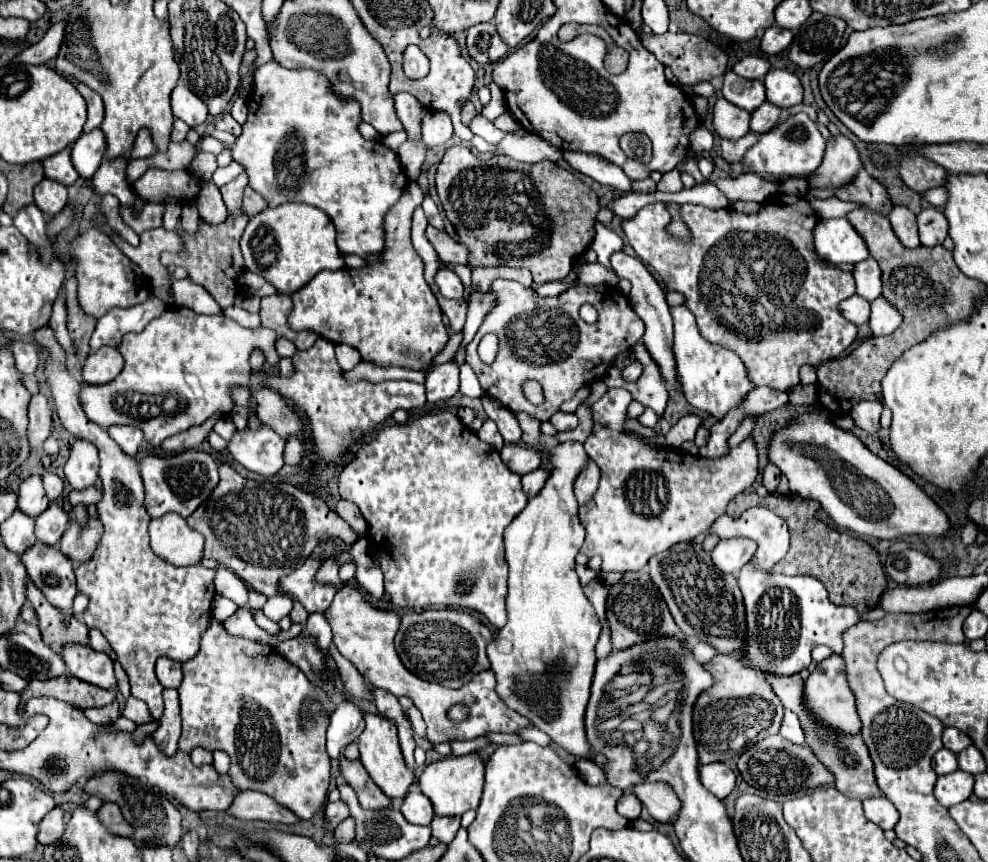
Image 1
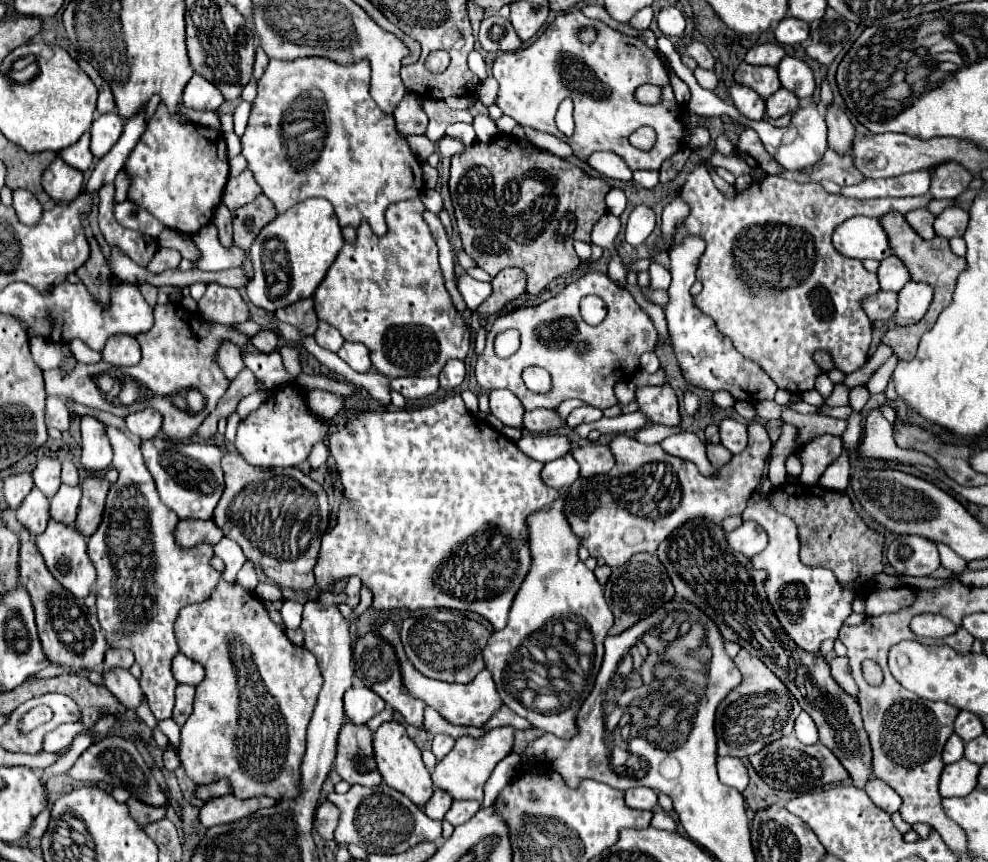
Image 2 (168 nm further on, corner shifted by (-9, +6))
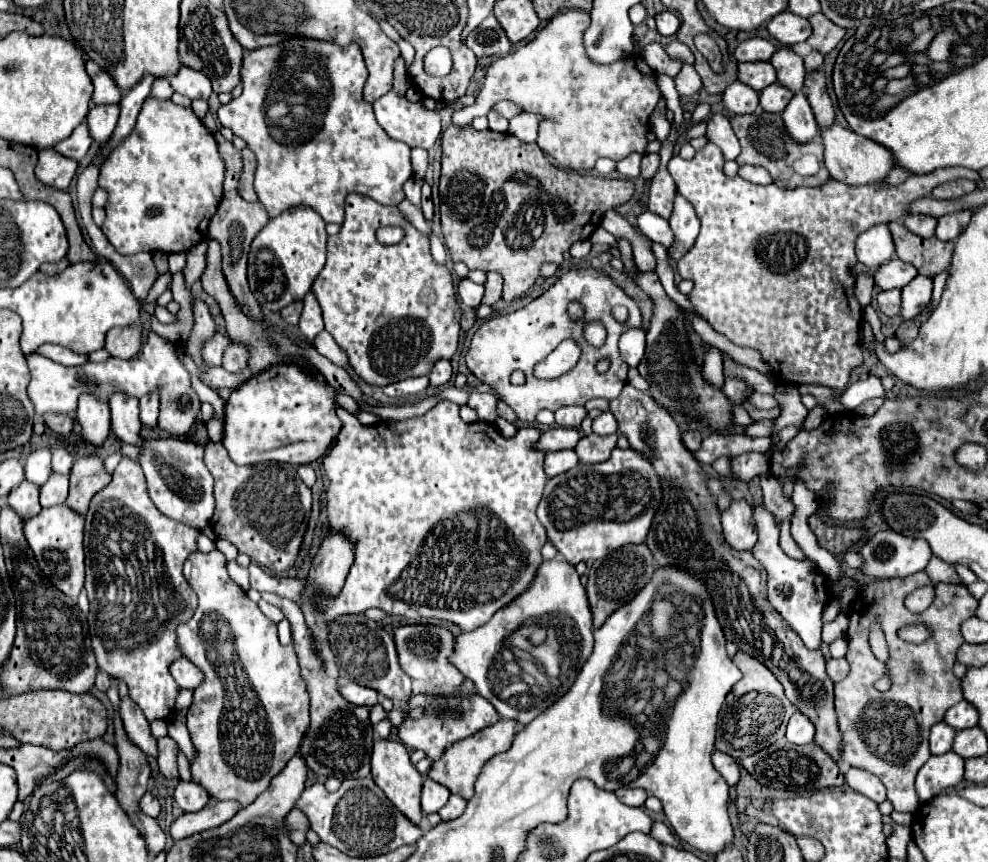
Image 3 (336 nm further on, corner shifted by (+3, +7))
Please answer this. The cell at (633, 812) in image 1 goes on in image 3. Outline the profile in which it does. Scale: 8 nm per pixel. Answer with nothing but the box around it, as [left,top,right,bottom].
[615,788,647,806]

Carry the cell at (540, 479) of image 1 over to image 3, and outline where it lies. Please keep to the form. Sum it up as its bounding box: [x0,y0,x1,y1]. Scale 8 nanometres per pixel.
[545,450,577,478]

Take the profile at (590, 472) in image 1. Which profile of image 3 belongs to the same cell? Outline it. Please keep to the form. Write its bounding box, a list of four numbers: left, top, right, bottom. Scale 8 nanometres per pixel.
[575,434,617,464]

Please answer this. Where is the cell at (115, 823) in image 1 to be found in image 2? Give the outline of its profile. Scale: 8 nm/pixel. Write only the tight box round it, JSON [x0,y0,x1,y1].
[127,799,165,827]

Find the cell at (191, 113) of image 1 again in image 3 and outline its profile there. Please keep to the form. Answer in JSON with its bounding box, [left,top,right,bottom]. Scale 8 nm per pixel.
[169,66,213,100]

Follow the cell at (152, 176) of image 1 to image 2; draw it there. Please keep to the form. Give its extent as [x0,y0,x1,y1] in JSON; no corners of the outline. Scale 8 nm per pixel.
[125,103,229,233]

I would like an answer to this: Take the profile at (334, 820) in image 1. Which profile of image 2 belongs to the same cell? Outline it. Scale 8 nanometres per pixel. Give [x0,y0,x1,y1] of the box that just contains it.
[313,801,339,841]

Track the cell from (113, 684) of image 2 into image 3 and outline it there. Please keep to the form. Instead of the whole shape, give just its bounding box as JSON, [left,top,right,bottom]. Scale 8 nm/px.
[119,696,157,758]

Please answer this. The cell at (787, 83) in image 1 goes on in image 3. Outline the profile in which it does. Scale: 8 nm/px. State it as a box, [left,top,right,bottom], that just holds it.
[771,48,805,92]

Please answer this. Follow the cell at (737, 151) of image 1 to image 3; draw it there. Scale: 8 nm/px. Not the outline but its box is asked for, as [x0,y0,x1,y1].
[731,114,831,188]

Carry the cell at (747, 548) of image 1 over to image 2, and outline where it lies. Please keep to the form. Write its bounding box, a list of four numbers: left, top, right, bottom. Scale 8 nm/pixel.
[727,521,767,557]

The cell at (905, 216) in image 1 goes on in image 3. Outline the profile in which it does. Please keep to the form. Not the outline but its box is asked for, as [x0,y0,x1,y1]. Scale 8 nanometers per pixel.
[903,214,937,238]

